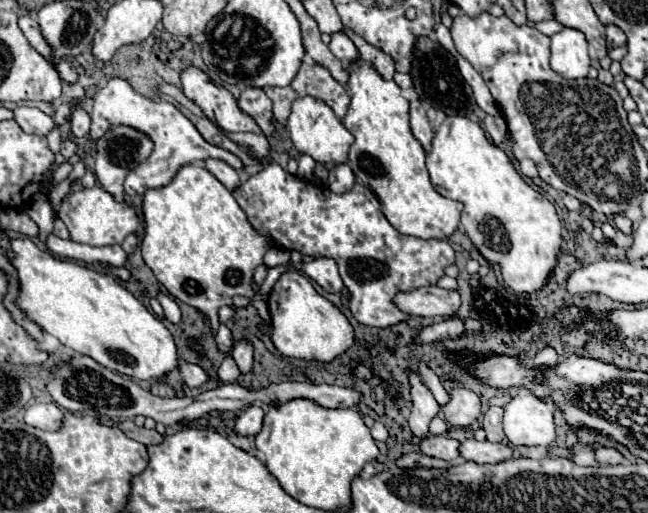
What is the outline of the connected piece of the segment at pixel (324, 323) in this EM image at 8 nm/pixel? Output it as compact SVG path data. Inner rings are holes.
M287 271L279 277L269 295L269 313L271 313L271 341L287 357L331 363L335 357L345 353L353 341L355 331L349 319L325 297L321 297L307 275L297 271Z

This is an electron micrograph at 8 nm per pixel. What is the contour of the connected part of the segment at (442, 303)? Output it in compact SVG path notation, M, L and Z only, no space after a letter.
M435 285L419 287L415 291L399 291L395 295L393 303L405 311L407 315L419 315L419 317L449 317L459 309L459 293L453 289L441 289Z

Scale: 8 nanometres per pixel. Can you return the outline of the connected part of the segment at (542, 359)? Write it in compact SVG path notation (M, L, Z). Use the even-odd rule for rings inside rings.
M545 345L535 355L535 365L537 367L553 367L555 361L557 361L557 351L551 345Z

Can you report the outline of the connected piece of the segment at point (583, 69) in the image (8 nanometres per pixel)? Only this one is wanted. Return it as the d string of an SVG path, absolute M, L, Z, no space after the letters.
M563 29L551 37L551 69L565 79L587 77L589 53L581 31Z

